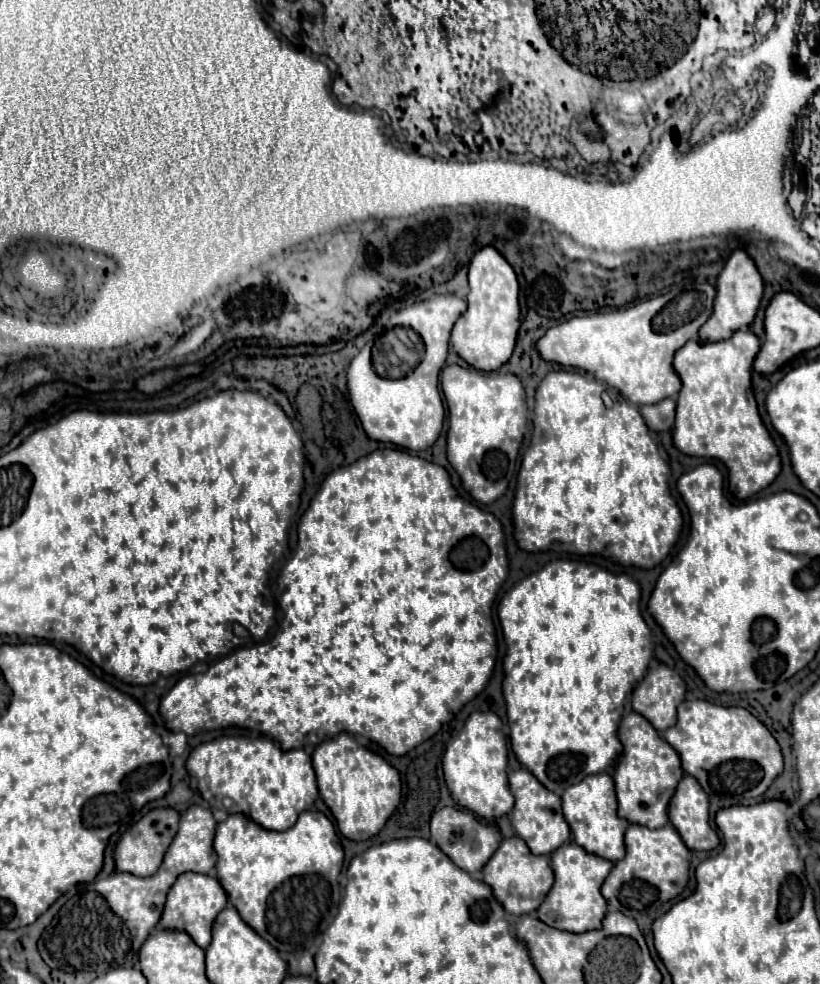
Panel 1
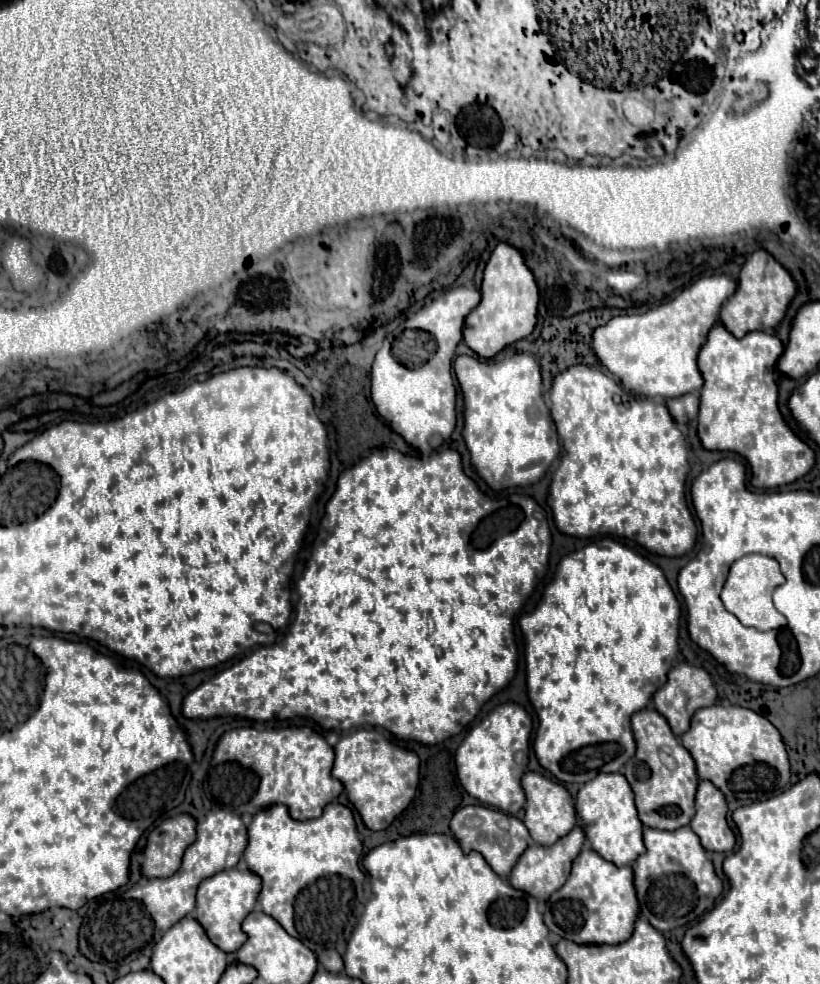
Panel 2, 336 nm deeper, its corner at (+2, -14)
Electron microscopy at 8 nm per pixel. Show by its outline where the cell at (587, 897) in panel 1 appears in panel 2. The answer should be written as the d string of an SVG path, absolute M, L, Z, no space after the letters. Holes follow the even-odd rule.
M583 849L573 861L569 879L557 889L545 905L545 925L557 937L575 943L609 943L617 945L633 935L637 921L637 893L633 887L633 867L617 867L605 861L597 851Z

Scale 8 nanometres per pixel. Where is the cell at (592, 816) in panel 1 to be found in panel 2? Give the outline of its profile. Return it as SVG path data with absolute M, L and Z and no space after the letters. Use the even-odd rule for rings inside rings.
M605 773L605 775L597 775L589 783L585 783L577 793L575 809L577 809L577 815L585 829L587 841L603 859L623 867L623 865L635 863L637 857L645 853L643 823L637 817L633 789L627 783L625 775Z

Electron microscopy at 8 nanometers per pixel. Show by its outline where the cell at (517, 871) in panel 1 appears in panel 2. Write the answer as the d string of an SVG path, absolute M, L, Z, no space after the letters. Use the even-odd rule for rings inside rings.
M577 825L565 837L557 839L557 843L553 843L553 845L545 847L545 845L535 843L535 845L527 847L527 851L521 855L521 859L517 861L517 865L511 871L511 877L509 877L511 885L537 899L547 899L567 881L567 877L571 873L571 863L577 857L577 853L581 851L583 843L585 843L585 831L581 825Z

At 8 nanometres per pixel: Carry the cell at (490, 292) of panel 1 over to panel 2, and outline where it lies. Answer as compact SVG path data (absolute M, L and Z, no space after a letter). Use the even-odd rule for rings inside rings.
M499 243L495 247L483 271L481 295L481 303L465 319L463 339L477 355L489 359L497 355L505 345L527 337L537 323L539 287L519 249L509 243Z

